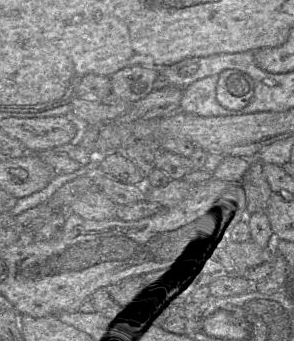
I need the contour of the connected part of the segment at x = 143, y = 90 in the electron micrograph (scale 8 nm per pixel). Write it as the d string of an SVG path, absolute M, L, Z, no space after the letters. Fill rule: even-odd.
M141 65L125 67L111 75L111 95L133 104L154 90L159 70Z

